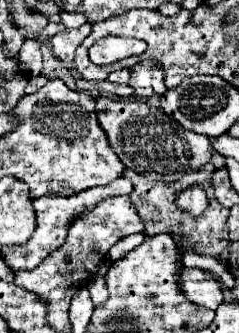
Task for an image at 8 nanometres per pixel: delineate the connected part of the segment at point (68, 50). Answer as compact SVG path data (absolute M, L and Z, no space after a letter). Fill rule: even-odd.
M85 23L79 29L65 29L57 35L51 37L51 49L55 53L55 57L59 57L61 61L73 61L75 49L79 47L79 43L91 33L91 25Z

